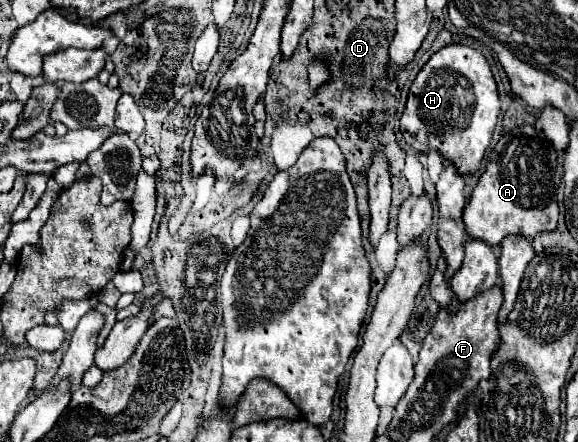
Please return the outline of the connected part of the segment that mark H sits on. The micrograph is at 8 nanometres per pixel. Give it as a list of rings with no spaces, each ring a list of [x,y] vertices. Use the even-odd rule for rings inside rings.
[[[447,45],[431,55],[415,77],[401,115],[401,133],[417,153],[437,151],[445,167],[453,165],[459,175],[473,175],[481,169],[497,115],[497,83],[487,59],[467,45]]]

